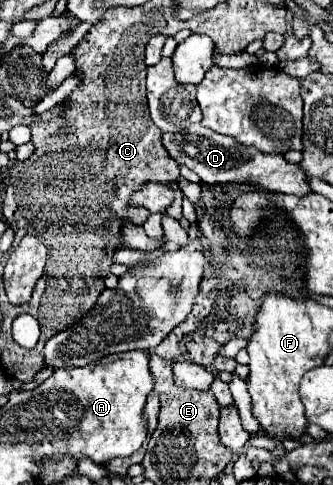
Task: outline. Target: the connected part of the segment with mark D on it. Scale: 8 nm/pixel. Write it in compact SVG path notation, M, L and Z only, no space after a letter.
M191 124L187 130L179 134L163 134L163 146L177 164L185 164L187 168L191 168L201 178L201 182L209 186L257 184L271 192L295 196L305 196L313 192L309 186L309 174L305 174L305 170L299 164L287 162L281 154L263 154L251 146L243 146L235 142L235 138L217 134L201 124Z

